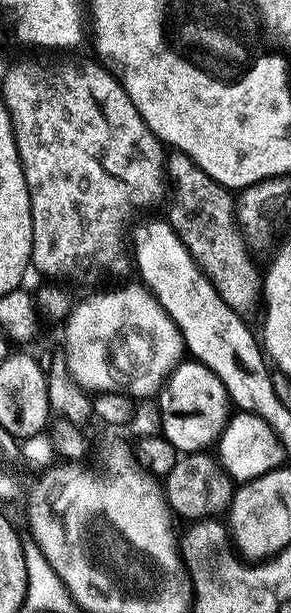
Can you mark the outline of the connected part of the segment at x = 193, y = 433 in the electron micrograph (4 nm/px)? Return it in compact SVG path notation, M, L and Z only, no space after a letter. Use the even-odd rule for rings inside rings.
M197 362L179 364L156 401L161 411L161 433L182 454L209 449L221 437L232 415L224 382L208 366Z

